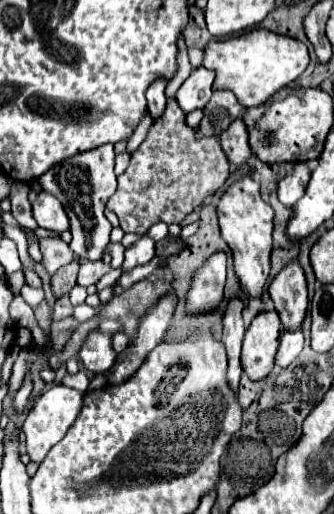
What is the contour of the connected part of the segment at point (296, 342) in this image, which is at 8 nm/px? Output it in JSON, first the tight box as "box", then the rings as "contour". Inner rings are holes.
{"box":[275,329,303,367],"contour":[[[295,329],[295,331],[285,331],[281,337],[281,345],[277,351],[277,359],[275,365],[277,367],[287,367],[303,349],[303,331]]]}

